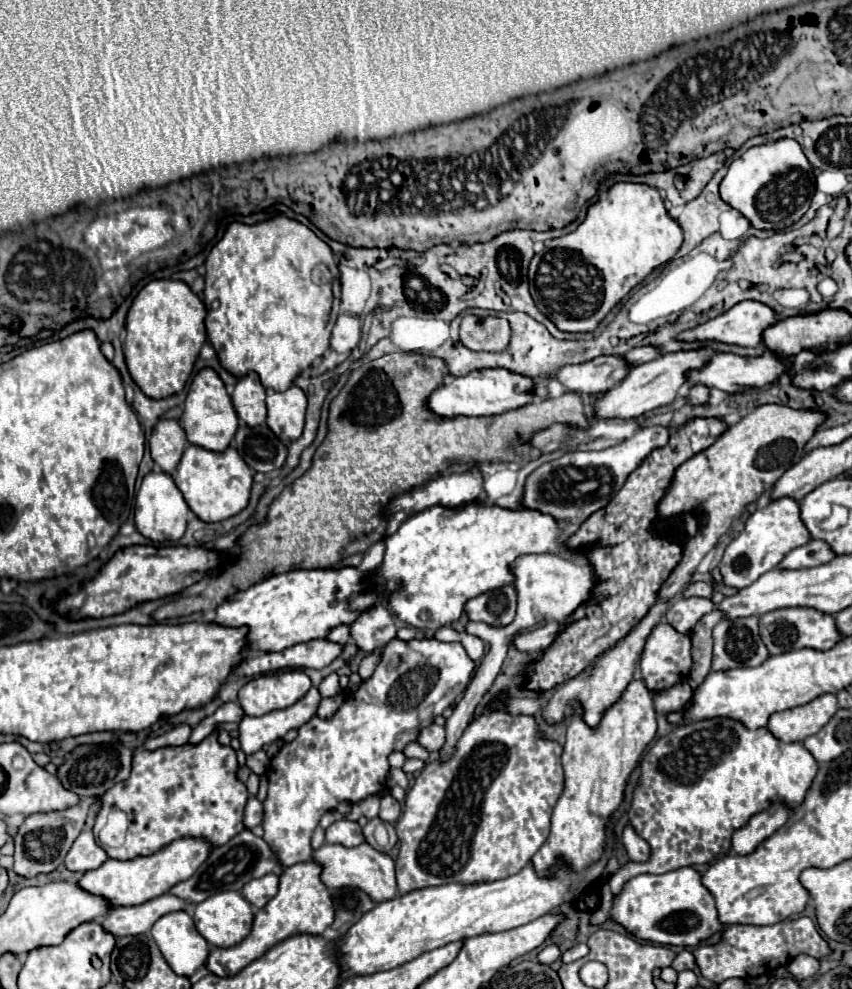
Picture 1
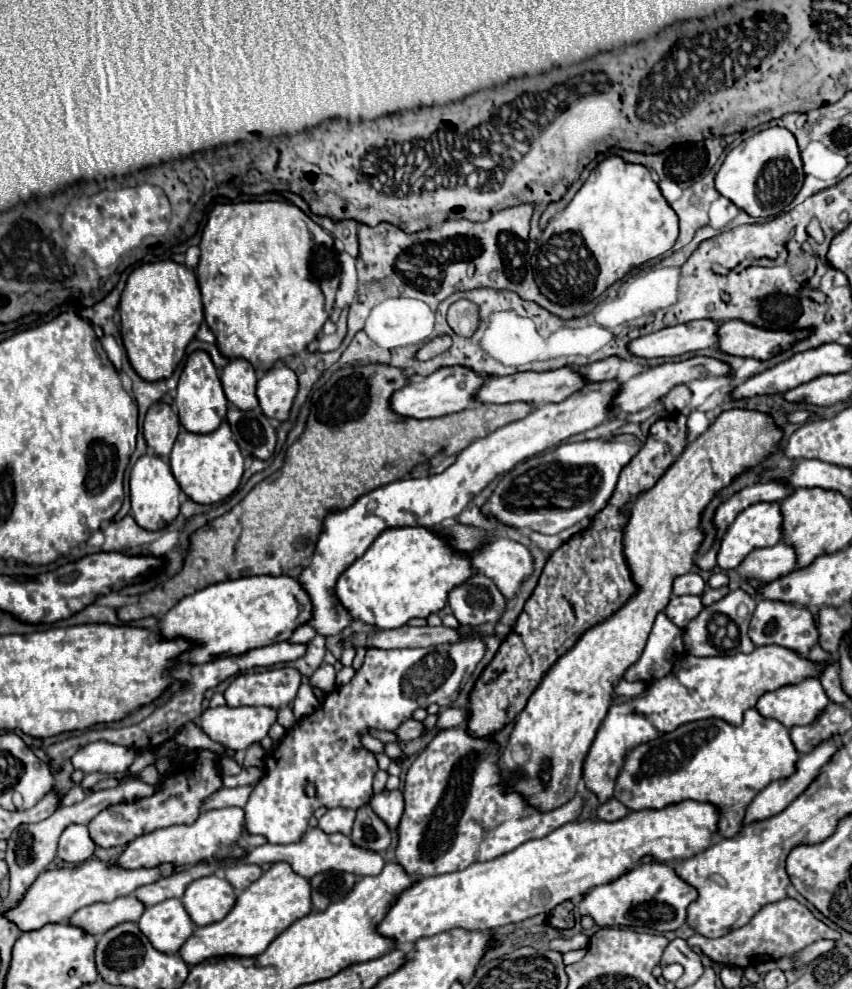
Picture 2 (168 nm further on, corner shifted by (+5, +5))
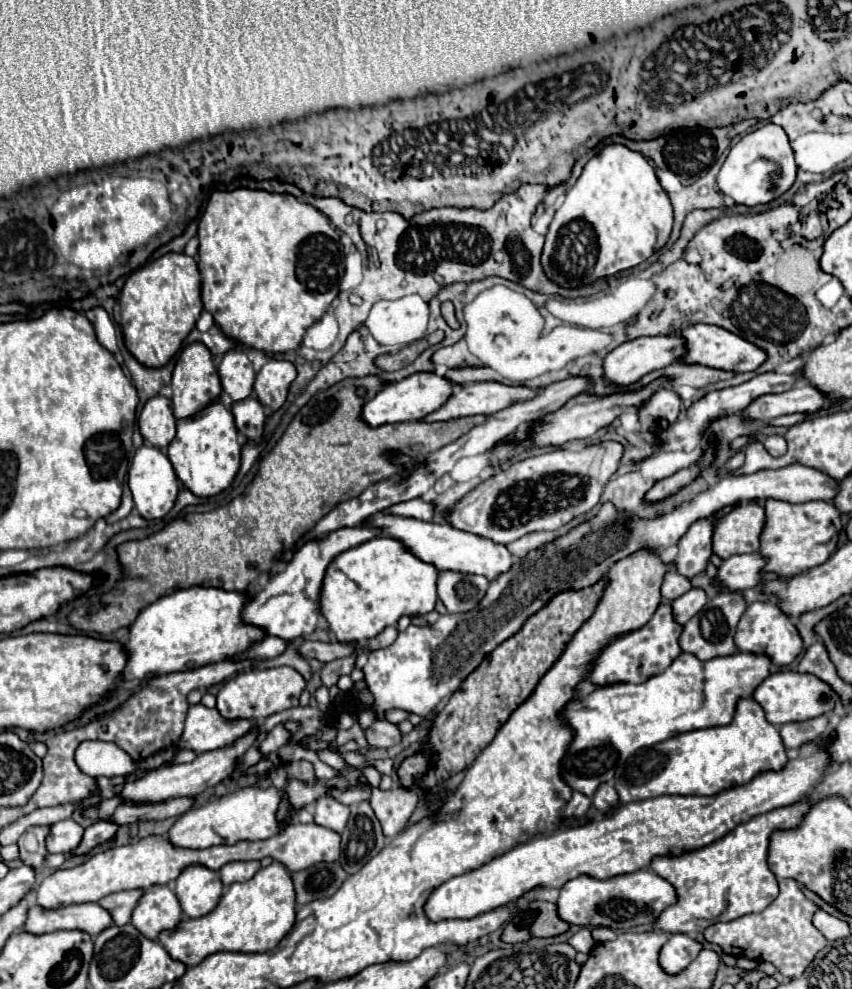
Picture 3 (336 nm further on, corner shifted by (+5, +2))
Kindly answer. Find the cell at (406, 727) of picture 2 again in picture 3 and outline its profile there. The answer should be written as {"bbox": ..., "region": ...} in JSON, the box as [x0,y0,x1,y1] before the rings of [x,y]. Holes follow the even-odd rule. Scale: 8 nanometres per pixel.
{"bbox":[366,719,402,747],"region":[[[376,719],[374,725],[370,729],[366,729],[366,739],[374,747],[394,747],[402,741],[402,733],[400,733],[398,725]]]}

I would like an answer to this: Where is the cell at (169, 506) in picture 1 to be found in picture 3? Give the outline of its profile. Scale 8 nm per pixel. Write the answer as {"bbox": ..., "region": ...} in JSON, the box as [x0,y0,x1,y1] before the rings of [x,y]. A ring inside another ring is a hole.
{"bbox":[128,443,178,519],"region":[[[144,443],[132,461],[132,467],[128,471],[128,487],[134,495],[134,509],[144,517],[144,519],[162,519],[168,515],[168,511],[174,507],[176,497],[178,497],[178,477],[172,469],[170,459],[160,451],[158,447],[152,447]]]}

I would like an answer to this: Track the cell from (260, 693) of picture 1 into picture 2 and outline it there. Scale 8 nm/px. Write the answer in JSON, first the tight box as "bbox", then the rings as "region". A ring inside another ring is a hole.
{"bbox":[224,668,302,708],"region":[[[272,668],[264,672],[238,674],[224,692],[226,704],[238,706],[268,706],[284,708],[296,698],[302,674],[296,668]]]}

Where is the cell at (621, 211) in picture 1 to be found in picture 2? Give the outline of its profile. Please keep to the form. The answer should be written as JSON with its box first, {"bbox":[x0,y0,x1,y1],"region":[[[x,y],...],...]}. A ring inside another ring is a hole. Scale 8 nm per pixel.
{"bbox":[534,156,676,302],"region":[[[608,156],[590,172],[570,204],[544,228],[534,278],[540,292],[552,302],[590,302],[632,268],[672,250],[676,238],[676,212],[664,200],[650,170],[620,156]]]}

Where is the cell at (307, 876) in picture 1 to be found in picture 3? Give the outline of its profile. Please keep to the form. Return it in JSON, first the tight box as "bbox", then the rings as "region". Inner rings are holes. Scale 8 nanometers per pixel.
{"bbox":[160,863,296,967],"region":[[[272,863],[260,869],[250,881],[234,883],[222,895],[218,907],[200,917],[182,921],[174,931],[162,931],[160,943],[172,959],[182,961],[186,967],[198,965],[212,953],[236,951],[236,953],[264,953],[274,949],[282,937],[292,929],[296,919],[296,891],[290,873],[282,863]]]}

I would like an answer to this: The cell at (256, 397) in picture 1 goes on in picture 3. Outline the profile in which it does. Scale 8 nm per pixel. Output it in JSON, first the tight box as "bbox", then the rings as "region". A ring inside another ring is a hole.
{"bbox":[218,349,256,401],"region":[[[242,349],[228,351],[222,357],[218,373],[220,373],[222,389],[232,397],[232,401],[242,401],[252,395],[256,373]]]}

